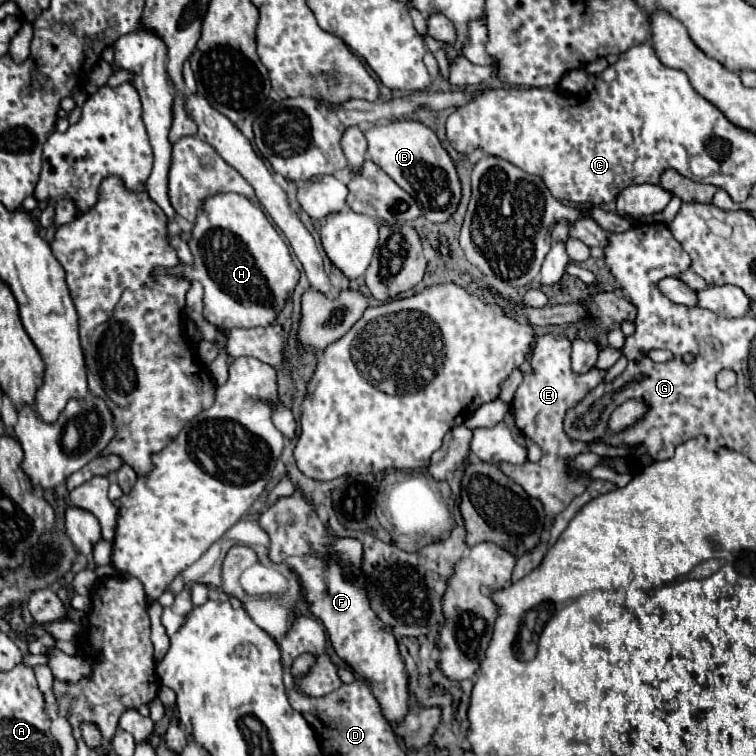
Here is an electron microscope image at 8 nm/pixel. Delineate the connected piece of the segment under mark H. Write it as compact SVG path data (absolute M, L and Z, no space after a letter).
M235 192L209 196L197 212L187 244L193 264L181 262L175 268L155 268L155 274L201 282L203 316L221 330L275 324L277 314L299 280L299 270L283 236L269 222L261 206Z

